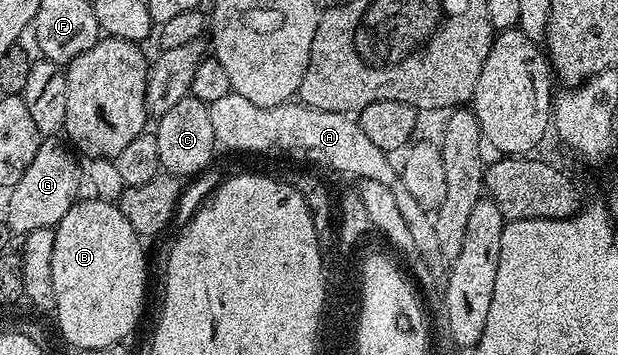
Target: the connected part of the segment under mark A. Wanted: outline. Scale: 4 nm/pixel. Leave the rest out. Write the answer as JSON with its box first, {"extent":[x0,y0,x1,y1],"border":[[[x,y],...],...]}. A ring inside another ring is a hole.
{"extent":[209,92,395,180],"border":[[[233,92],[215,100],[209,107],[214,137],[222,148],[241,153],[301,153],[311,163],[339,173],[353,172],[360,180],[388,175],[395,169],[392,160],[366,138],[358,120],[350,114],[321,111],[300,101],[273,108],[257,107],[245,96]]]}

